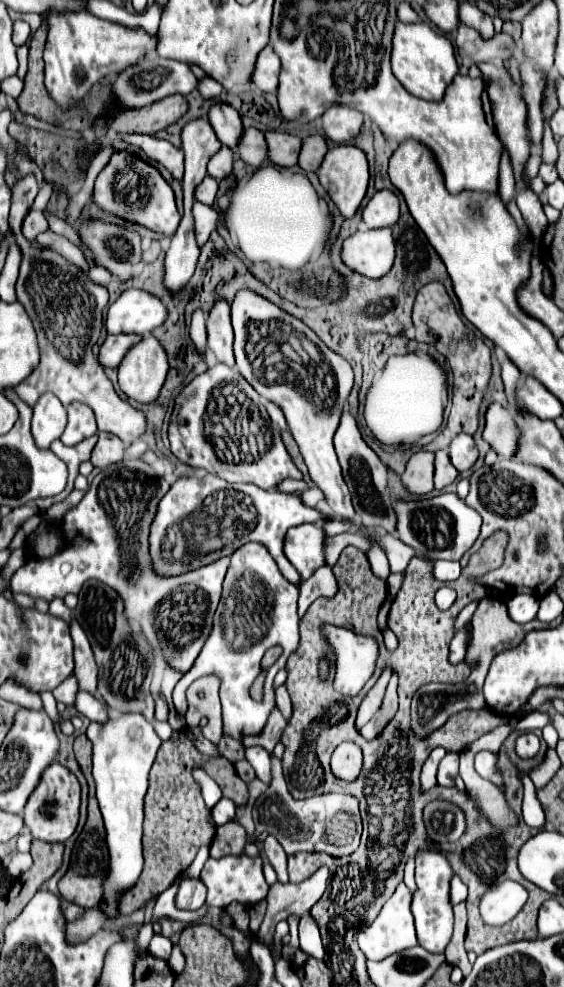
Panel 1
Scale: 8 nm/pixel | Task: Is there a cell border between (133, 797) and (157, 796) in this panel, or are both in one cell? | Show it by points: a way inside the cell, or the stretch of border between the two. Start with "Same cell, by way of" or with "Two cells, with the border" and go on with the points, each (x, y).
Two cells, with the border (140, 877), (145, 863), (143, 856), (143, 820), (145, 819), (145, 811), (143, 808), (149, 787), (149, 772), (163, 742)

